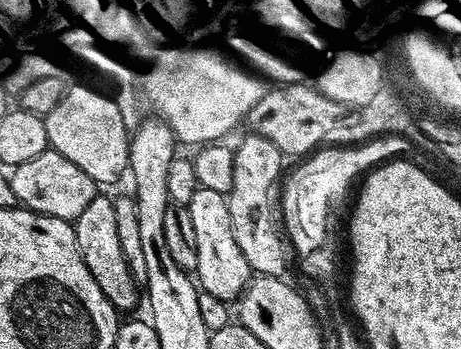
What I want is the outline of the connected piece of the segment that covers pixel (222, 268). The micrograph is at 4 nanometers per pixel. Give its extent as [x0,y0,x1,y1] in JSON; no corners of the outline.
[185,187,252,302]

